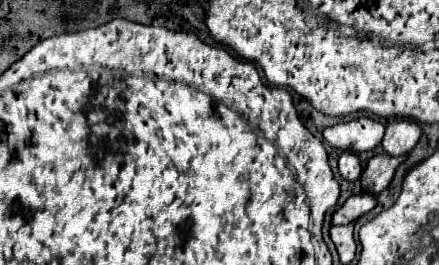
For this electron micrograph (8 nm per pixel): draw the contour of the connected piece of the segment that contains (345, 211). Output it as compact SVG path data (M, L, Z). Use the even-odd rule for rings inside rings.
M359 193L359 195L353 195L349 197L341 209L337 209L333 213L333 219L331 223L333 225L349 225L353 221L357 221L361 215L365 215L367 211L371 211L375 207L375 195L369 195L369 193Z

